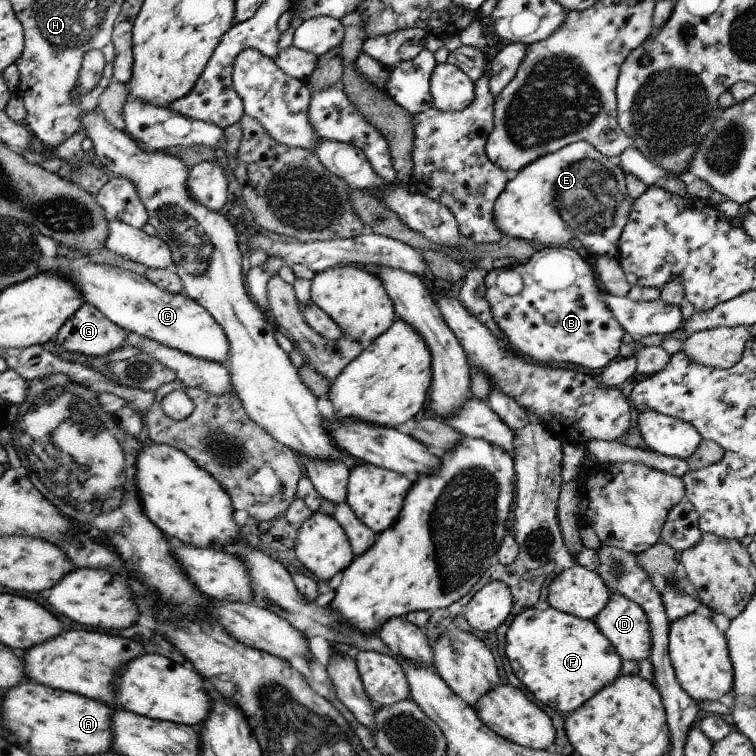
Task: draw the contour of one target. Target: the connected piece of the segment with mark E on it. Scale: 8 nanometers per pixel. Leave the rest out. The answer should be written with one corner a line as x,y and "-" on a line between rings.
585,141
574,142
557,152
538,158
523,170
510,177
505,190
496,198
492,216
496,230
505,236
529,241
538,247
558,247
564,240
578,239
585,245
590,256
618,257
618,240
624,226
628,223
630,208
633,204
618,161
603,156
596,148

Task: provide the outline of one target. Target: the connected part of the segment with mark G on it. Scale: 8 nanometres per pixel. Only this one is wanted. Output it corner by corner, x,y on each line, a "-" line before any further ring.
83,303
60,328
53,341
57,351
110,356
125,346
128,334
126,329
111,322
98,308

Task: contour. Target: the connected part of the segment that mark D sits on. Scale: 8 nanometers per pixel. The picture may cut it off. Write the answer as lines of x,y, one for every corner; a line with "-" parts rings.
612,592
608,604
596,616
594,622
600,632
604,634
604,637
618,652
622,661
640,662
640,660
650,658
653,646
652,632
644,610
636,602
630,601
622,594

